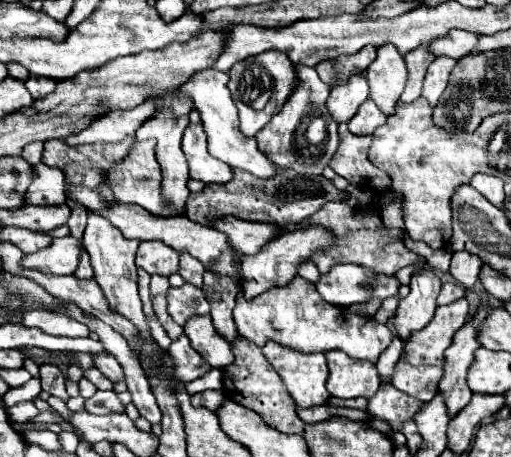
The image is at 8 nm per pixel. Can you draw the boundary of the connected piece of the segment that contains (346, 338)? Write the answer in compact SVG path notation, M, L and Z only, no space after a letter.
M296 276L290 284L282 288L270 288L264 294L248 300L236 294L236 306L232 310L238 334L246 340L264 346L268 340L290 346L300 352L328 352L342 350L352 358L364 358L376 362L378 356L388 348L392 332L386 324L376 322L372 316L352 312L350 308L332 306L322 300L312 282Z

